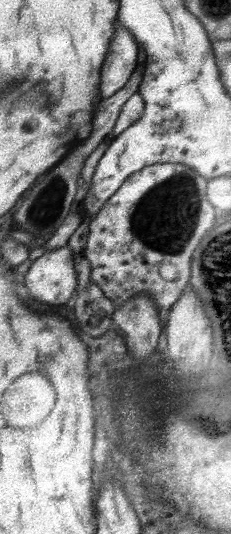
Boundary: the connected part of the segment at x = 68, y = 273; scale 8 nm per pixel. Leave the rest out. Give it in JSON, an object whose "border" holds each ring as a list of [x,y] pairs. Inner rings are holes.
{"border":[[[67,244],[52,252],[43,252],[25,274],[24,285],[30,298],[50,305],[65,304],[77,288],[73,250]]]}

